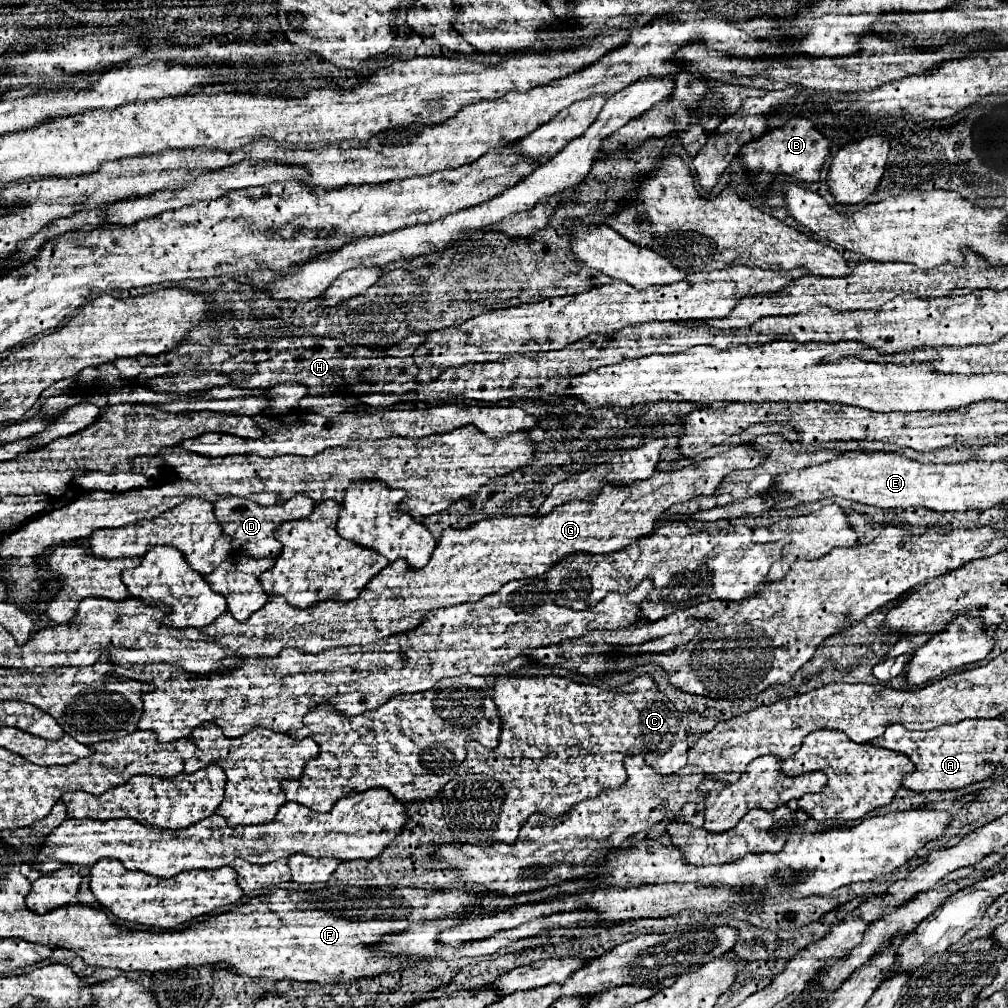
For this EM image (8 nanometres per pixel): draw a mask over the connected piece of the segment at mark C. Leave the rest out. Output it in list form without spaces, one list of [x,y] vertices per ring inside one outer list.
[[[649,673],[635,677],[623,687],[623,691],[605,691],[601,687],[575,683],[557,675],[497,675],[493,701],[503,723],[499,747],[489,755],[467,753],[467,759],[459,765],[455,779],[445,783],[441,793],[445,823],[453,831],[457,843],[515,843],[521,825],[531,813],[539,811],[551,817],[563,815],[575,803],[595,797],[601,789],[617,789],[621,783],[625,783],[625,755],[657,753],[655,767],[661,775],[677,773],[687,763],[689,739],[685,727],[681,725],[681,713],[667,699],[667,695],[657,689]]]

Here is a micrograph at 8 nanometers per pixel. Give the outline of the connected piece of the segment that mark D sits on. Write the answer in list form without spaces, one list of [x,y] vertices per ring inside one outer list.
[[[297,495],[297,497],[293,497],[293,499],[289,499],[289,501],[281,503],[281,505],[263,507],[263,505],[257,505],[257,503],[249,501],[249,499],[225,497],[225,499],[215,501],[213,507],[215,507],[215,517],[217,517],[223,533],[233,539],[235,553],[249,555],[253,559],[261,559],[261,557],[279,557],[281,545],[273,537],[275,529],[279,527],[279,523],[287,523],[287,521],[303,519],[303,517],[311,515],[311,511],[315,509],[315,501],[309,499],[309,497]]]

